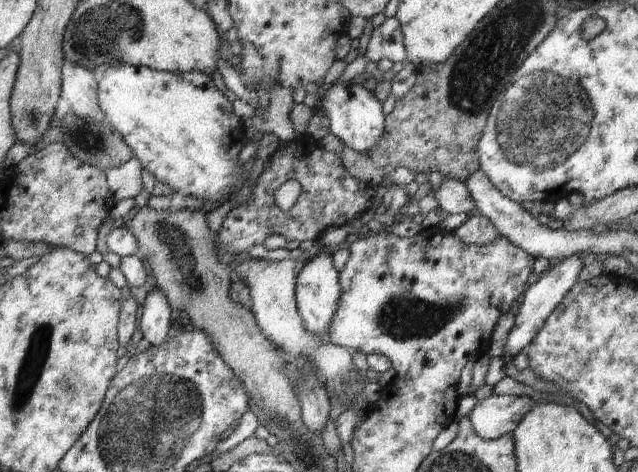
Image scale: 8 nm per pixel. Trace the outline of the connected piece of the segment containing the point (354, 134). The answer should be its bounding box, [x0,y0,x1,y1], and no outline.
[321,79,386,153]

